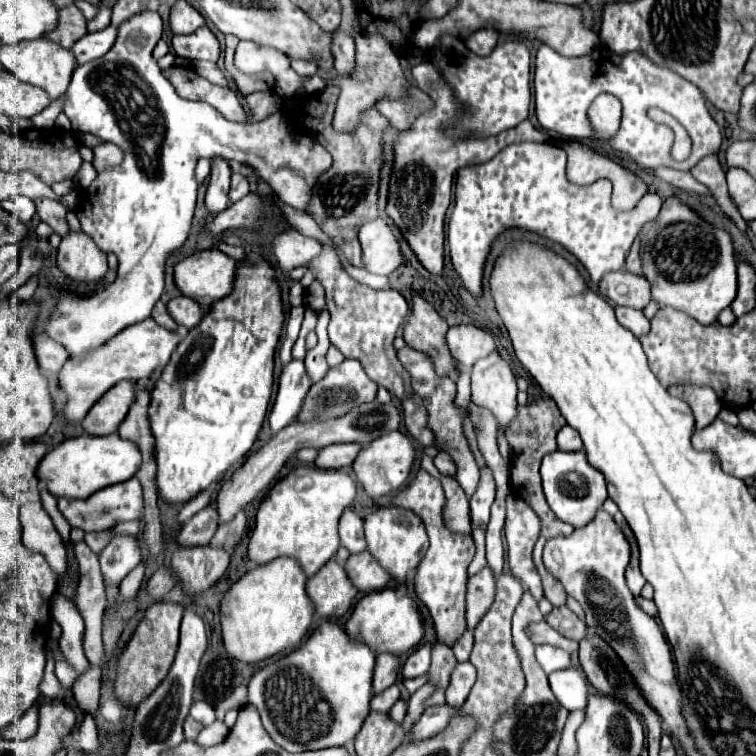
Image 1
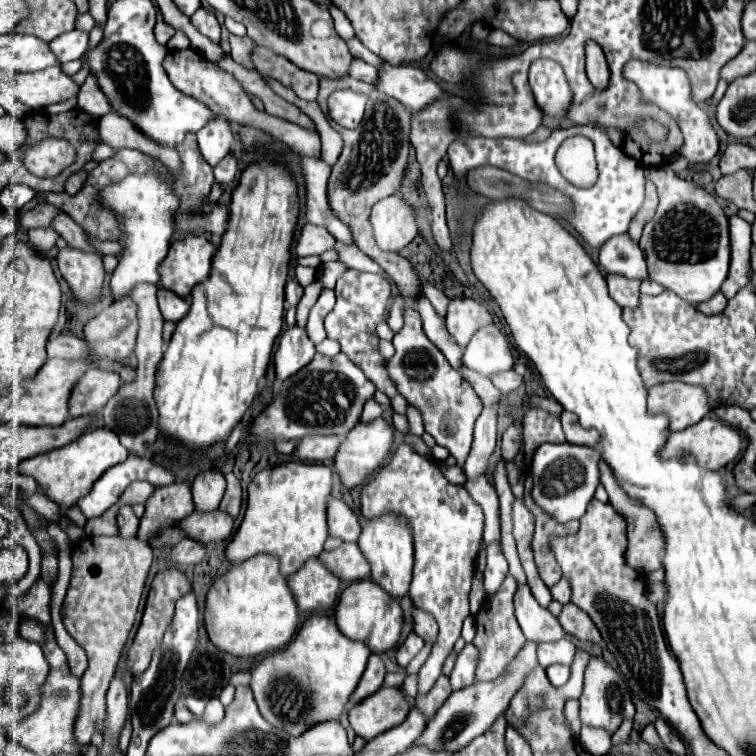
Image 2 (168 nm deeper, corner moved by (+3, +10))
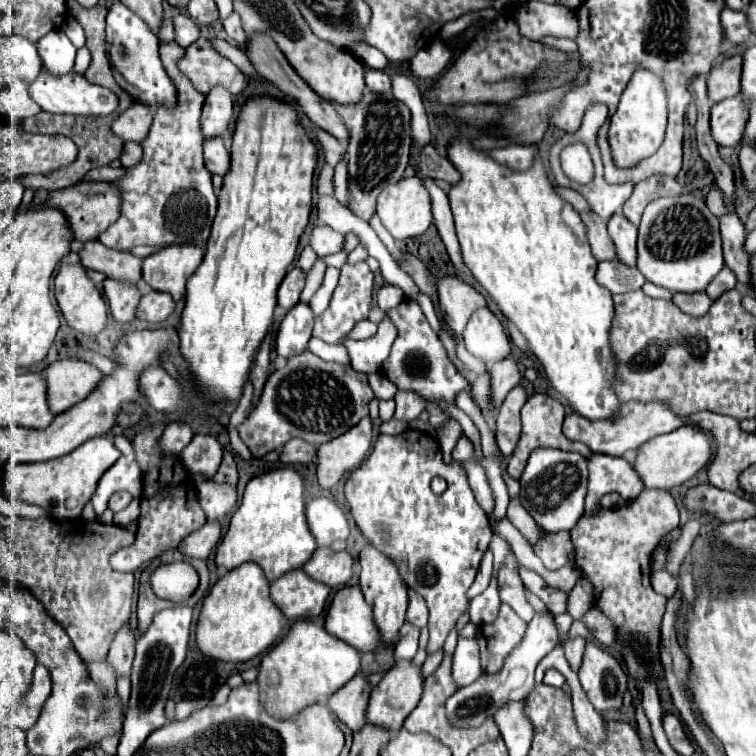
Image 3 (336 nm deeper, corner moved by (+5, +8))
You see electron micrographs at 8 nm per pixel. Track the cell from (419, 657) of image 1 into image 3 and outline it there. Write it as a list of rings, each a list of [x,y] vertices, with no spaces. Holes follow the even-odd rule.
[[[406,622],[400,630],[400,640],[394,646],[394,656],[396,660],[412,660],[416,650],[418,650],[418,634],[420,630],[416,626],[410,626],[410,622]]]

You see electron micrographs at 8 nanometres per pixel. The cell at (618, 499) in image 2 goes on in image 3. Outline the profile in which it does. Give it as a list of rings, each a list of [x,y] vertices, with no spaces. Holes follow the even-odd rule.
[[[594,454],[588,458],[588,494],[586,494],[586,514],[600,510],[600,498],[608,492],[618,492],[626,502],[634,500],[642,490],[642,480],[634,466],[618,456]]]

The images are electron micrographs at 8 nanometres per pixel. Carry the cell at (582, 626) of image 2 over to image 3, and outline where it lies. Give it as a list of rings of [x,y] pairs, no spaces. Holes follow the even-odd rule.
[[[592,608],[582,622],[590,628],[590,638],[596,640],[602,646],[612,646],[614,644],[614,622],[610,622],[598,608]]]

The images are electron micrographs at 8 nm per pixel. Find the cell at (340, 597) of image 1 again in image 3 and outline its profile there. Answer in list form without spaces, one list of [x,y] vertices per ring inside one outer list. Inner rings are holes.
[[[300,568],[274,580],[270,586],[272,602],[282,610],[288,620],[312,618],[324,610],[330,588],[312,580]]]

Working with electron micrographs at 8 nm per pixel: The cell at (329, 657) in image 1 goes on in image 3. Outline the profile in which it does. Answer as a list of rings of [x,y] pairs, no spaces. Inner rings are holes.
[[[298,620],[292,624],[288,634],[262,658],[258,686],[260,702],[274,718],[292,718],[302,708],[324,702],[360,670],[360,654],[340,638],[328,634],[324,626],[312,620]],[[266,682],[272,682],[268,686]]]

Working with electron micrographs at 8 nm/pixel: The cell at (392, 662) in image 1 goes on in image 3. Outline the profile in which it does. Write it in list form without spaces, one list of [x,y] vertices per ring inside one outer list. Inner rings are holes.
[[[356,674],[342,690],[334,692],[328,698],[328,708],[336,714],[340,722],[344,722],[352,732],[358,732],[366,724],[366,708],[370,698],[370,684],[364,674]]]

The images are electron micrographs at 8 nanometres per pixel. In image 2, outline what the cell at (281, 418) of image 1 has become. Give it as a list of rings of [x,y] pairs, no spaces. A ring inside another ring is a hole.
[[[288,328],[278,342],[278,350],[274,352],[274,366],[276,366],[276,380],[284,382],[288,376],[296,374],[304,368],[314,356],[314,344],[310,342],[304,328]]]

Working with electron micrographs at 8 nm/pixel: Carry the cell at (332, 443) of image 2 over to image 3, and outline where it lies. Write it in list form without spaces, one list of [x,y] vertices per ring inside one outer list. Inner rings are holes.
[[[292,438],[280,452],[282,464],[308,464],[316,460],[316,446],[304,442],[302,438]]]

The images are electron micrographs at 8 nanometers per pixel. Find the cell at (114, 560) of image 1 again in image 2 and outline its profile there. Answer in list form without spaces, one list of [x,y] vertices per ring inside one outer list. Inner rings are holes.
[[[130,506],[120,508],[120,512],[118,512],[118,528],[120,528],[118,536],[124,538],[124,540],[136,536],[136,532],[138,532],[138,518],[136,518],[136,514],[132,512]]]

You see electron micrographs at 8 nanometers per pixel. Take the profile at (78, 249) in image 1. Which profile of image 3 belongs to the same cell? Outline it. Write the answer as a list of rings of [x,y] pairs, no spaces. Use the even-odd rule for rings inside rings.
[[[62,264],[58,274],[56,274],[56,280],[54,280],[54,296],[56,296],[58,308],[60,308],[66,324],[72,330],[82,332],[86,336],[96,336],[104,330],[104,326],[108,322],[108,308],[106,308],[104,296],[96,288],[96,284],[92,280],[88,280],[84,266],[80,266],[80,264]]]

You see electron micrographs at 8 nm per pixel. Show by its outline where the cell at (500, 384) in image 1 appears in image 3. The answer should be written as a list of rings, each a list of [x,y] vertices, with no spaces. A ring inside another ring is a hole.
[[[490,308],[476,310],[470,316],[470,322],[464,330],[464,340],[468,352],[486,364],[494,364],[510,356],[510,338],[500,318]]]

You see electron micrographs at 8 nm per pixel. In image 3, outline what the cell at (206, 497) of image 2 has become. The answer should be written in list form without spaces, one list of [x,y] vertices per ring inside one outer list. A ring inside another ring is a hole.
[[[196,434],[180,454],[182,464],[190,474],[204,474],[212,478],[222,462],[222,446],[214,436]]]

